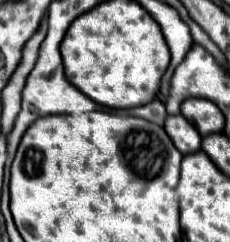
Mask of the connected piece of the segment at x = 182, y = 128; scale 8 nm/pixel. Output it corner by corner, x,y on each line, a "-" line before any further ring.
182,114
178,116
168,116
164,122
164,130
170,136
170,140
174,142
174,146
186,156
186,154
194,154
200,150
200,140
202,136
198,134
198,130
194,130
194,126
190,122
186,122
186,118

